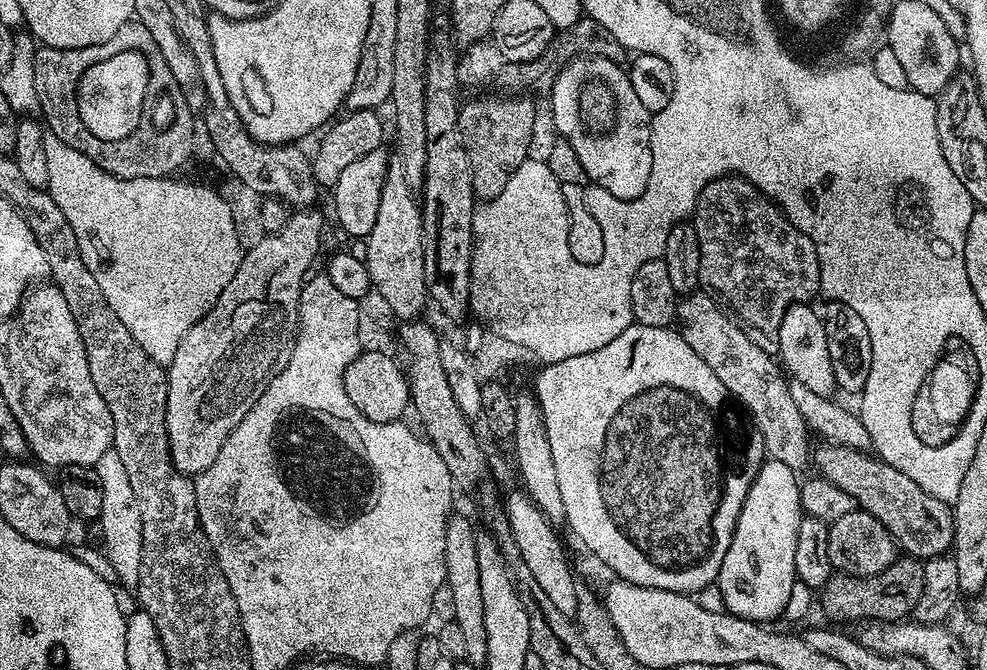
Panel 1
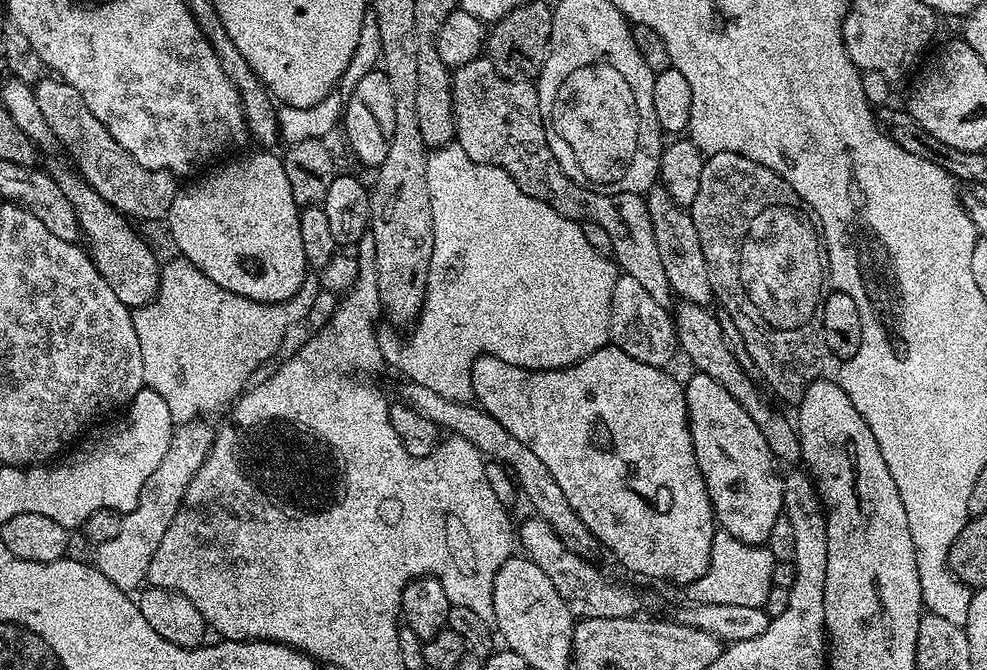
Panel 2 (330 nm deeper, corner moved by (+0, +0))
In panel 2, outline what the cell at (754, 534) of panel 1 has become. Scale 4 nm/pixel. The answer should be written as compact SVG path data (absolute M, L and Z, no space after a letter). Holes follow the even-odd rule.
M696 372L688 384L686 380L683 390L694 454L712 499L717 525L744 544L763 545L774 530L774 522L785 511L786 484L776 473L778 464L766 438L762 438L762 430L714 378Z

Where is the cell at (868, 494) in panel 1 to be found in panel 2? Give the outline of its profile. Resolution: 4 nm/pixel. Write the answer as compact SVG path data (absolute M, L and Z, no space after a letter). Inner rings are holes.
M687 302L677 303L675 308L676 343L679 351L683 355L684 352L688 355L689 362L694 366L693 369L714 378L714 382L721 384L730 394L730 398L734 398L734 402L738 402L742 406L742 410L746 410L746 414L750 414L750 418L754 418L758 430L762 430L762 438L766 438L772 455L777 461L799 461L801 459L799 431L789 417L787 420L778 409L771 408L770 405L760 401L761 385L755 379L751 380L752 376L739 365L734 354L724 345L723 332L717 313L710 312L711 310L702 305Z

